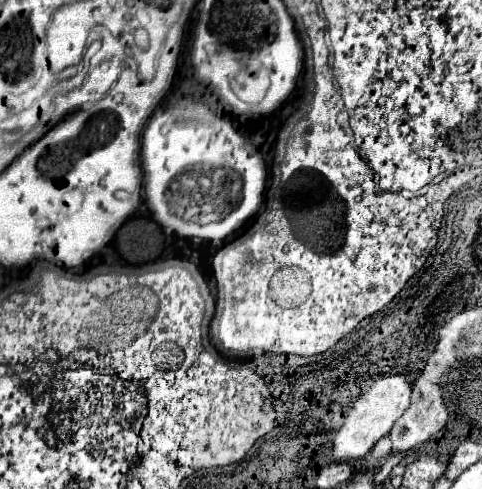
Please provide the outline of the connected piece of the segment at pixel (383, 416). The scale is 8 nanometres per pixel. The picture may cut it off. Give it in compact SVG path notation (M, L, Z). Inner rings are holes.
M389 375L373 383L373 387L355 401L343 427L337 431L333 457L341 461L351 461L351 459L361 459L363 455L367 455L373 449L373 445L391 431L393 423L411 405L411 389L413 385L407 381L405 375Z

